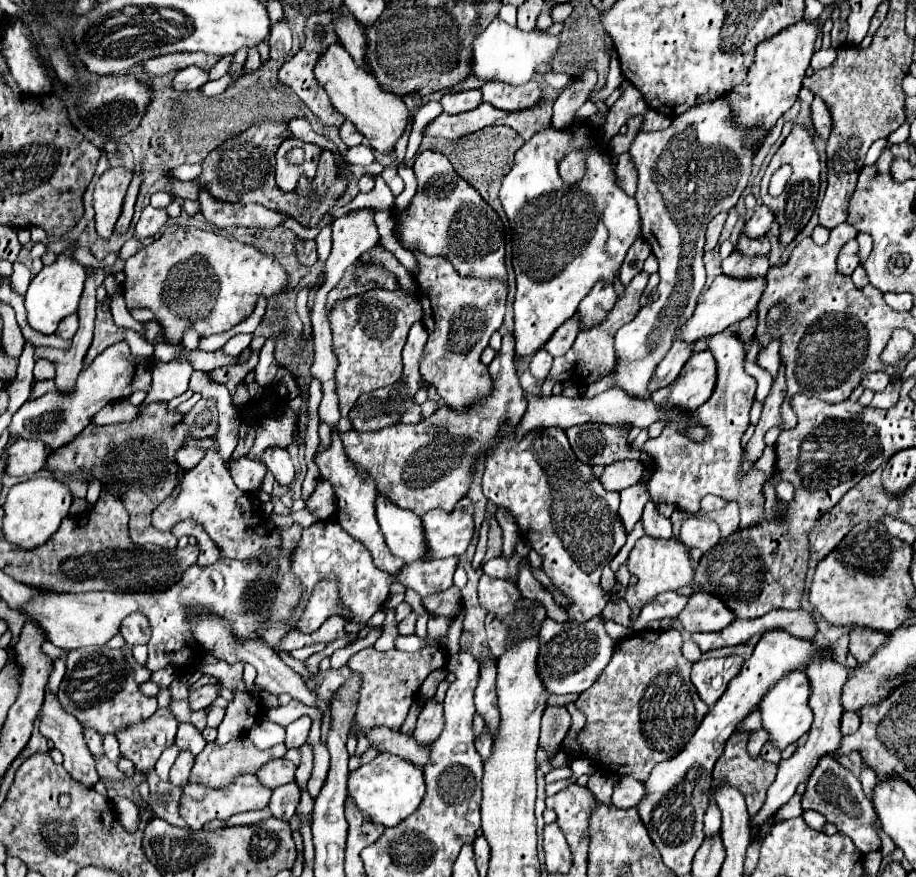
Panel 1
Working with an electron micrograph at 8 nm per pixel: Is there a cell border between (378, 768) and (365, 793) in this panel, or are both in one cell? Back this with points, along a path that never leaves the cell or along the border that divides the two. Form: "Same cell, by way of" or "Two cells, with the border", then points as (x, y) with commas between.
Same cell, by way of (374, 780)

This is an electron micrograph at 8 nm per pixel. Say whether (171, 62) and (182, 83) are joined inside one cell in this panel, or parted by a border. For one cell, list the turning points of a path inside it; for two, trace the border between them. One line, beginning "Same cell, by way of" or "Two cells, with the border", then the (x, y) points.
Two cells, with the border (177, 73), (180, 70), (183, 70), (184, 68), (190, 66), (197, 66), (198, 68), (204, 70), (205, 73), (208, 73)

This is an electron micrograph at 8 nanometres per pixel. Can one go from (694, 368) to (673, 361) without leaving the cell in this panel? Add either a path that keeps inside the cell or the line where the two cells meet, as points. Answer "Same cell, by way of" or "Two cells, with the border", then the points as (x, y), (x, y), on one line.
Two cells, with the border (649, 395), (652, 395), (656, 390), (669, 386), (680, 375), (684, 364), (690, 359), (692, 354)

